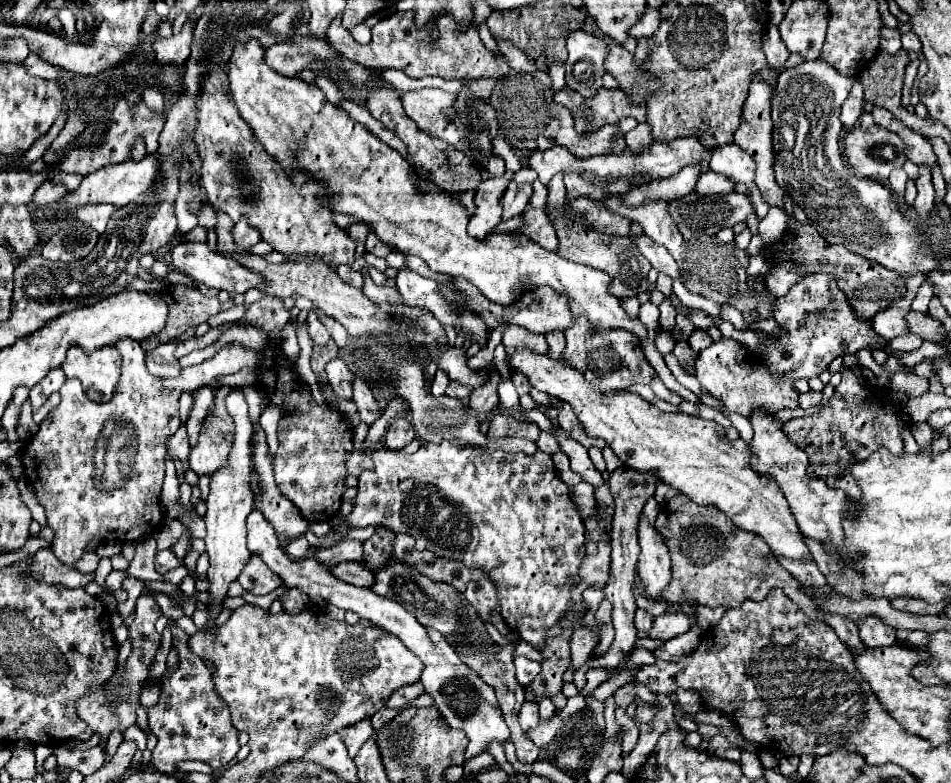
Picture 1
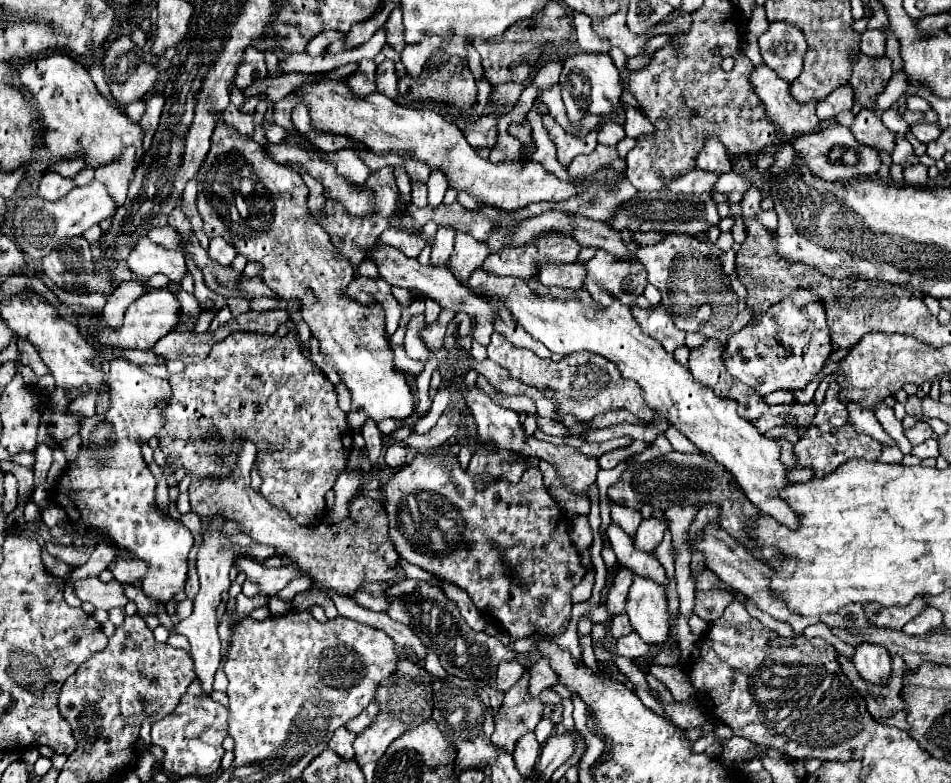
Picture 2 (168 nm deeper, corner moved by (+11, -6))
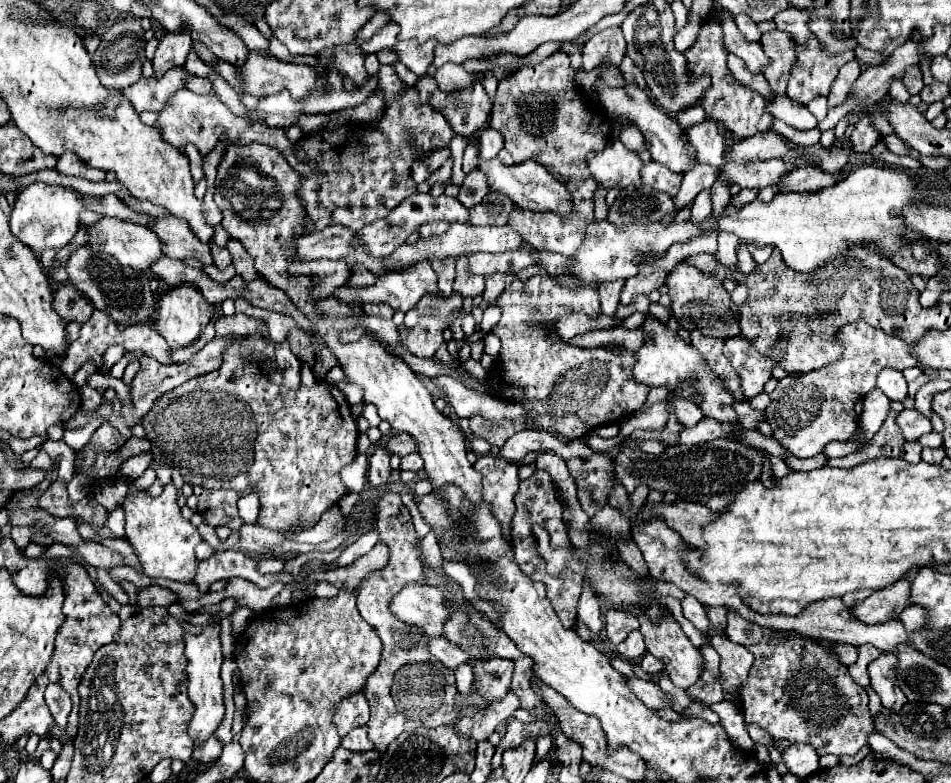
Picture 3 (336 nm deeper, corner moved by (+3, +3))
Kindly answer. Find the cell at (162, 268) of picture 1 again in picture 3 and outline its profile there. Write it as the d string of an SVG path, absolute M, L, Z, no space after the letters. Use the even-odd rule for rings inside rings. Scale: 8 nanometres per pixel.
M116 344L108 348L104 353L103 360L106 370L109 370L115 363L117 363L125 354L123 346Z

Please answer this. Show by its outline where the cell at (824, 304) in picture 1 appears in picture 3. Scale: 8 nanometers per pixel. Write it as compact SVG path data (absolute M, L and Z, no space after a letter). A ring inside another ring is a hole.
M726 338L724 356L740 376L744 398L752 400L764 390L764 384L772 378L770 372L776 366L768 356L760 354L746 338Z

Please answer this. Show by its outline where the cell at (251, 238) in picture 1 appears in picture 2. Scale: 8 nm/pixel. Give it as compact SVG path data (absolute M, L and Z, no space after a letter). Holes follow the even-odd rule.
M214 237L210 239L210 249L208 249L210 257L214 261L218 261L220 265L230 265L234 261L234 257L238 253L234 253L234 245L226 245L226 241L222 241L222 237Z

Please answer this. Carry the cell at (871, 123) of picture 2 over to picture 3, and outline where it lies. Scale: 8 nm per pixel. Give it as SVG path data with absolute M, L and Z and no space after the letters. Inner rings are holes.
M862 118L862 120L856 124L856 128L854 128L854 132L852 132L852 138L850 138L852 150L854 150L856 154L868 154L868 152L872 150L872 146L876 144L878 138L880 138L880 134L878 134L878 130L874 130L870 118Z

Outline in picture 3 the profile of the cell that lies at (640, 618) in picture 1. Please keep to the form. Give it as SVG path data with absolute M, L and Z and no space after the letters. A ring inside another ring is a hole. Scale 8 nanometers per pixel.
M608 610L604 614L604 634L612 644L620 644L632 630L638 630L638 618L628 614L628 612L620 612L620 610Z

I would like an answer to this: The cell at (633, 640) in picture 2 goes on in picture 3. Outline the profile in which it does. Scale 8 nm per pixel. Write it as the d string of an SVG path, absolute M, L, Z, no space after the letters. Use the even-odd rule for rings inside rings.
M638 630L630 632L630 636L628 636L622 644L618 644L616 650L618 650L620 656L624 656L624 658L628 658L628 660L640 658L640 656L646 652L646 646L644 646L644 638L642 638L642 634L640 634Z

